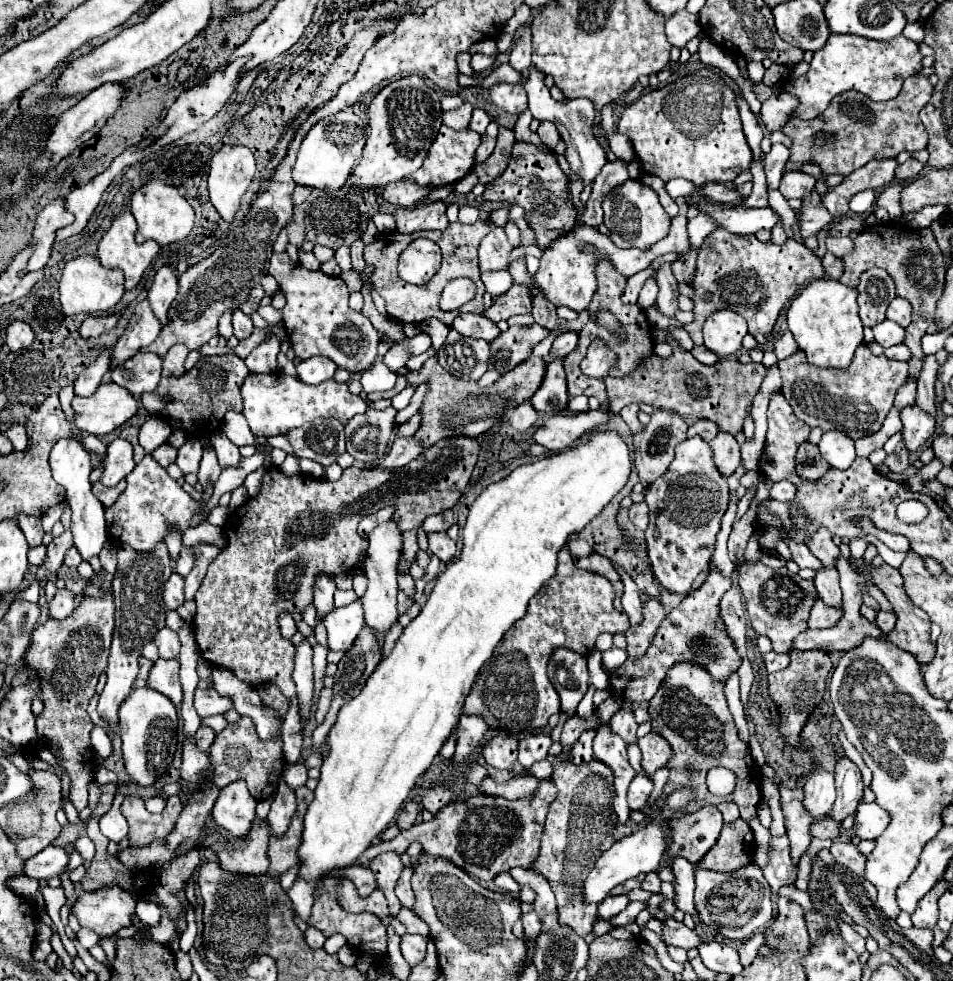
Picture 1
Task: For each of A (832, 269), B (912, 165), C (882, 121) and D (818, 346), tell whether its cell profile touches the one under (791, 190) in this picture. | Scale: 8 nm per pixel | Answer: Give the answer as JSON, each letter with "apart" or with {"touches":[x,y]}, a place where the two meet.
{"A":"apart","B":"apart","C":{"touches":[793,171]},"D":"apart"}

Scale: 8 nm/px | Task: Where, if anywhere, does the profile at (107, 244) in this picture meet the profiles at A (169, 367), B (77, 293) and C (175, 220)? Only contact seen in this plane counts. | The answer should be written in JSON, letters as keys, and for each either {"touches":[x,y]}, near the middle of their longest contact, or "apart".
{"A":"apart","B":{"touches":[112,269]},"C":{"touches":[136,230]}}

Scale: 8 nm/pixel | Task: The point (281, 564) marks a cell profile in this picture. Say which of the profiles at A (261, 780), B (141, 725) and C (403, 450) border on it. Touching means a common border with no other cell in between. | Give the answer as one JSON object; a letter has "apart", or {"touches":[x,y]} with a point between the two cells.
{"A":{"touches":[282,749]},"B":"apart","C":{"touches":[391,467]}}

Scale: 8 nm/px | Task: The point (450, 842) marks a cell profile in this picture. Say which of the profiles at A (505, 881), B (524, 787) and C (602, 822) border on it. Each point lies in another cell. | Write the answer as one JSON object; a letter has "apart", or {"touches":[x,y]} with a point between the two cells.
{"A":{"touches":[499,873]},"B":{"touches":[514,799]},"C":{"touches":[544,822]}}

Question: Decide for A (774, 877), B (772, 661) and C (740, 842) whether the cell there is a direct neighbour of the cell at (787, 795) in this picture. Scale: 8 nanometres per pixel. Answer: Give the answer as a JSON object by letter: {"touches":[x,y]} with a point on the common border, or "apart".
{"A":{"touches":[790,850]},"B":"apart","C":"apart"}

